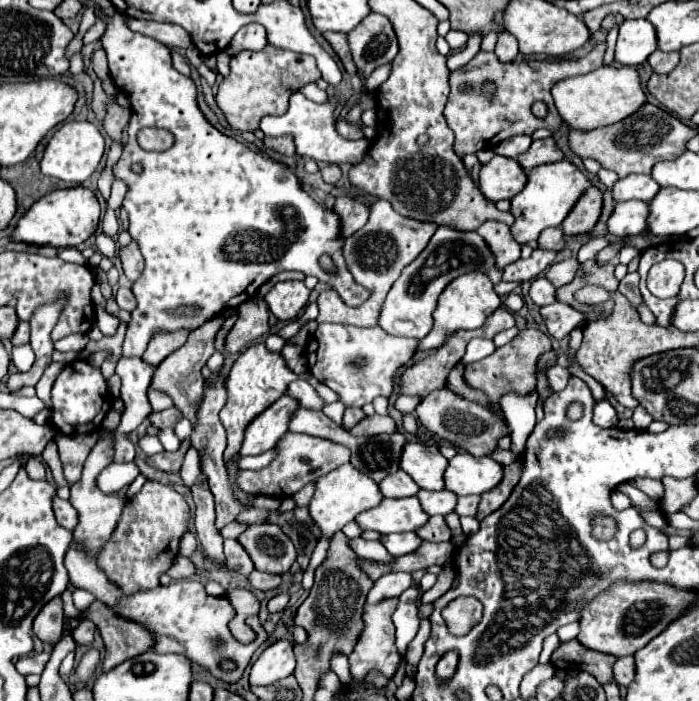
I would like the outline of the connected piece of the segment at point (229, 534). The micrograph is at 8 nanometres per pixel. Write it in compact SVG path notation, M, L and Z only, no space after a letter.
M230 522L228 526L224 526L222 530L220 530L220 534L222 534L222 538L238 538L244 530L246 530L248 526L246 524L238 524L238 522Z

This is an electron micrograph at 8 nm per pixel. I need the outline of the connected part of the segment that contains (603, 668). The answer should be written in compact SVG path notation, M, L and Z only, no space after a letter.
M576 638L562 642L562 646L552 654L552 664L562 670L586 670L598 678L600 684L614 682L612 666L616 658L582 646Z

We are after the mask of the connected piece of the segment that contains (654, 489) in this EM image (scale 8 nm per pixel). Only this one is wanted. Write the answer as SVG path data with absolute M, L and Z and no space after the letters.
M636 478L634 486L640 488L642 492L646 492L652 500L660 500L664 496L664 484L660 480L652 480L652 478Z

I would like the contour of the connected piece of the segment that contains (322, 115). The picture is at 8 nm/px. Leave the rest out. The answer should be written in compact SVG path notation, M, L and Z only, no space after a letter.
M296 92L290 98L290 108L286 114L278 116L278 118L264 118L260 130L266 136L292 136L294 144L298 148L298 156L306 156L312 158L316 162L334 162L334 164L358 164L362 162L364 154L366 154L366 142L364 140L346 140L338 134L336 130L336 118L334 118L334 110L338 106L338 98L330 98L322 104L316 104L312 100L308 100L302 92Z

